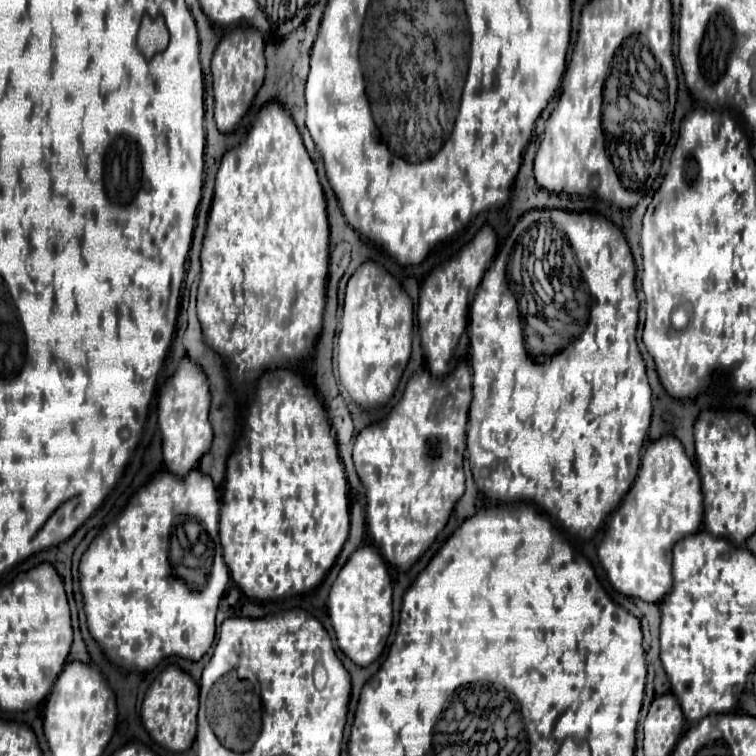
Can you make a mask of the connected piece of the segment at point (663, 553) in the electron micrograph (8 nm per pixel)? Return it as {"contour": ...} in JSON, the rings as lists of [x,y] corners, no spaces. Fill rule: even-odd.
{"contour":[[[673,435],[649,443],[641,459],[641,471],[621,507],[609,517],[603,543],[597,551],[613,589],[645,603],[663,601],[663,597],[673,589],[673,545],[697,533],[701,521],[701,479],[685,455],[683,445]]]}

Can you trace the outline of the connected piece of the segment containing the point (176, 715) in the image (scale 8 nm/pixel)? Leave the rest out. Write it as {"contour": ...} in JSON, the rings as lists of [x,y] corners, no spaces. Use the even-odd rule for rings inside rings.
{"contour":[[[169,665],[149,687],[141,709],[141,719],[147,733],[155,739],[155,743],[169,751],[187,751],[193,745],[197,733],[197,709],[199,709],[197,683],[175,665]]]}

